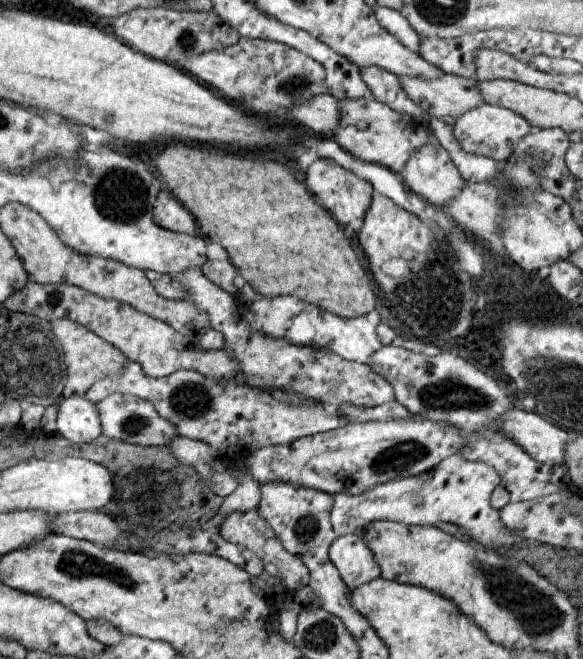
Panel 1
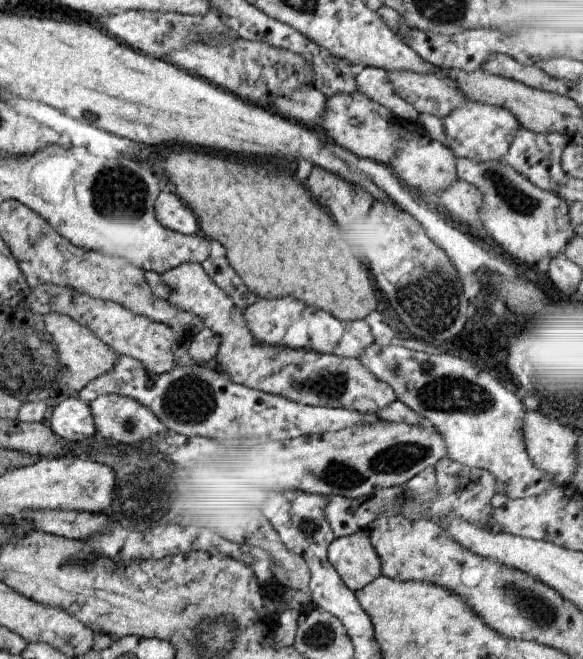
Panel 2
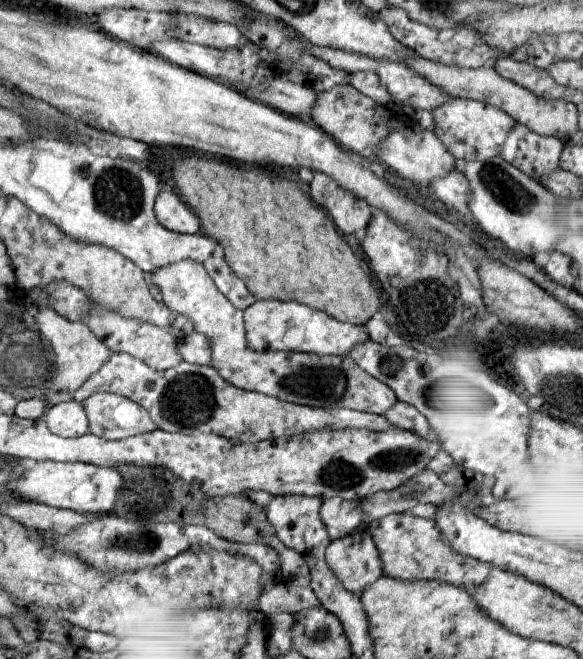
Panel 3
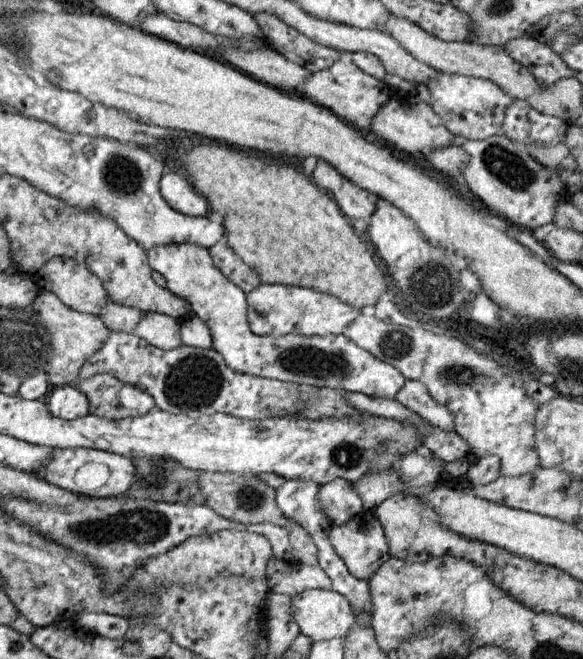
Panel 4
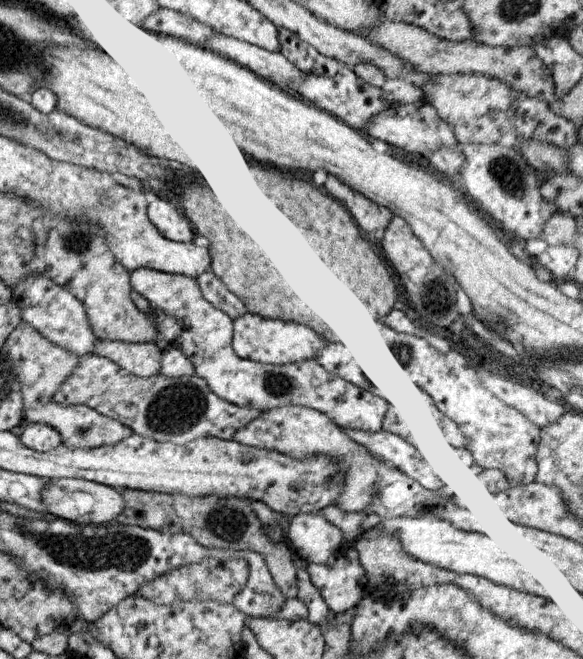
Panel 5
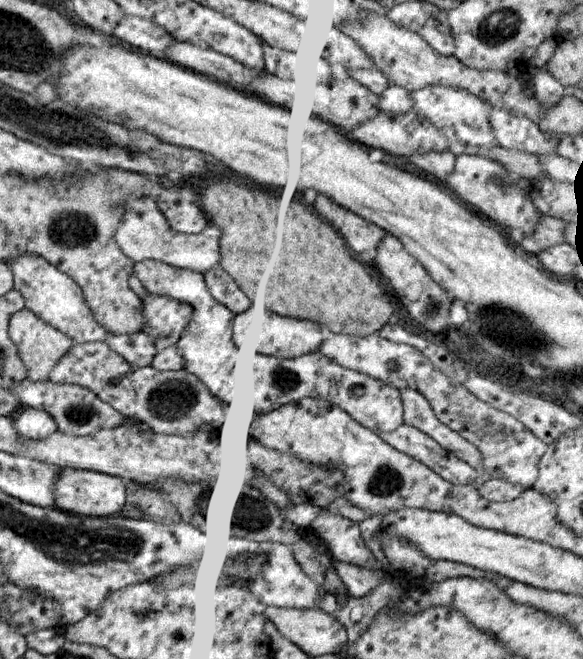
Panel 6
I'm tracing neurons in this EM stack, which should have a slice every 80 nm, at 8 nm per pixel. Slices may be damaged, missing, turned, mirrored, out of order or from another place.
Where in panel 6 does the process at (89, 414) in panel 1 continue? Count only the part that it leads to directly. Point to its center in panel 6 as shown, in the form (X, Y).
(29, 423)

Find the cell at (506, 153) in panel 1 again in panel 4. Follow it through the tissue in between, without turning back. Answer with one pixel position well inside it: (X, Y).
(471, 108)

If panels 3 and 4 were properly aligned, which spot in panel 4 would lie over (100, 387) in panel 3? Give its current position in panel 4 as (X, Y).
(106, 369)

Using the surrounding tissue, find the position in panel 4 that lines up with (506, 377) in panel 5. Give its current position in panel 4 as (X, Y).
(505, 361)

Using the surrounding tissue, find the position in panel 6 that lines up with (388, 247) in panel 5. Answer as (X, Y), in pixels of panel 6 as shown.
(377, 261)

